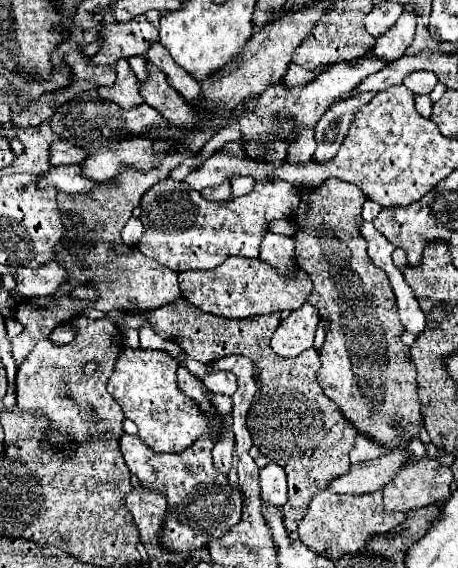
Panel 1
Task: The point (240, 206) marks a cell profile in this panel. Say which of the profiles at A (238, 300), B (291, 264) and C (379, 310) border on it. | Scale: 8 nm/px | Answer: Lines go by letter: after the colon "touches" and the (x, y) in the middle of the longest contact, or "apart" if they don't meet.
A: touches (219, 265)
B: touches (261, 242)
C: touches (298, 203)

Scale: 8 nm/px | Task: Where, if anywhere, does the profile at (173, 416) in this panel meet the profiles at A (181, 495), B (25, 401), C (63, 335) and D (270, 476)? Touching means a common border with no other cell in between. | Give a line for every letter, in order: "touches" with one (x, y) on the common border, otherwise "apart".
A: touches (170, 452)
B: touches (107, 382)
C: apart
D: apart

